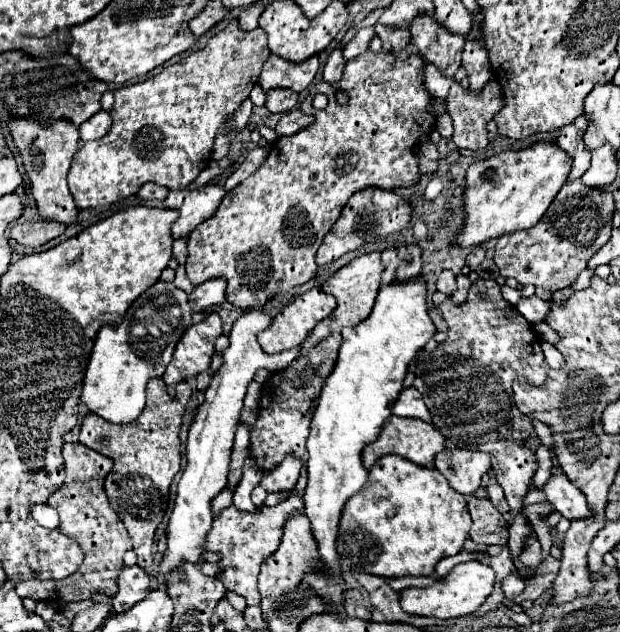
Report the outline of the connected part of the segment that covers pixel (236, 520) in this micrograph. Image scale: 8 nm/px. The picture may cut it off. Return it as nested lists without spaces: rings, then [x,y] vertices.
[[[285,500],[277,506],[259,506],[257,512],[243,512],[233,506],[219,512],[219,516],[213,518],[213,526],[209,530],[207,538],[207,552],[219,554],[219,566],[223,572],[217,574],[217,578],[225,584],[227,590],[239,594],[245,598],[247,606],[259,604],[259,590],[257,590],[257,576],[259,566],[265,558],[269,558],[281,540],[281,528],[285,524],[287,514],[293,512],[293,502]]]

